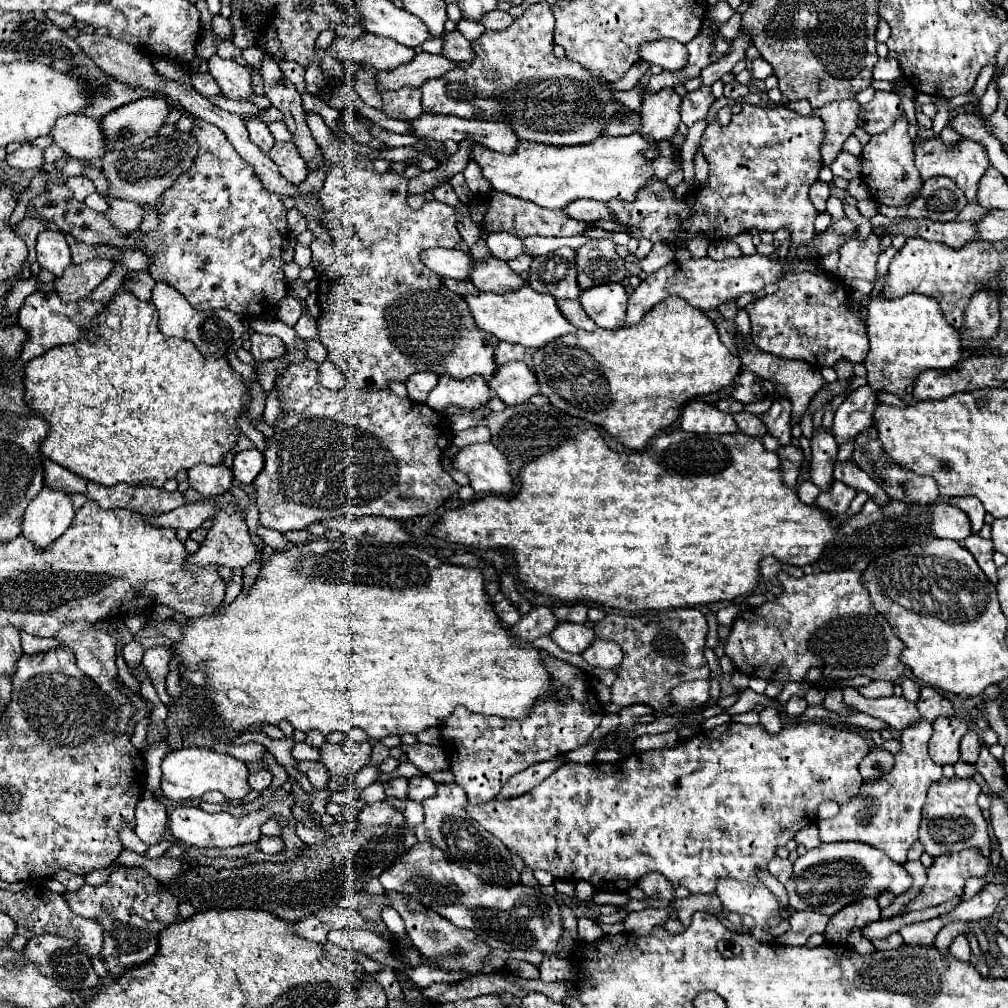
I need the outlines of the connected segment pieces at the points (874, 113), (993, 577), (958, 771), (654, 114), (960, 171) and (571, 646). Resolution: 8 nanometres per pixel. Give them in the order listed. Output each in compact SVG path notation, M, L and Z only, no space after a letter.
M875 91L875 97L861 107L859 127L863 127L869 135L883 133L901 113L899 103L901 99L893 91Z
M971 535L971 537L965 539L965 547L971 551L971 555L979 563L981 571L985 571L987 579L997 583L997 567L993 563L993 543L991 543L991 539L983 539L979 535Z
M957 761L953 767L955 767L955 775L957 775L957 777L971 779L971 777L977 773L977 767L975 767L975 765L969 765L969 763L963 763L963 761Z
M661 89L657 93L647 91L639 109L641 127L639 133L645 141L669 141L679 127L681 97L673 89Z
M931 137L927 141L915 141L915 165L921 173L921 179L927 179L935 176L947 176L957 183L959 189L963 189L967 201L975 201L975 193L977 193L977 181L979 177L983 177L985 169L989 167L989 159L987 159L987 149L971 139L961 139L957 145L947 147L941 139Z
M561 623L551 631L551 639L567 653L583 653L595 639L593 629L577 623Z

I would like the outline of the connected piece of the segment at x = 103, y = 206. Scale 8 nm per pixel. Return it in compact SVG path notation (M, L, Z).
M93 193L93 195L89 195L87 199L85 199L85 205L87 207L91 207L93 211L97 211L97 213L105 213L107 211L107 199L103 197L103 195L97 195L97 193Z

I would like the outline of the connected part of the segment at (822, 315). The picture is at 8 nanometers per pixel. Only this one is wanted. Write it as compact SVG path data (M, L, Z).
M789 273L779 283L779 291L775 295L765 295L763 299L757 299L745 307L751 319L751 339L761 351L767 351L777 357L785 359L797 359L811 365L835 365L839 359L861 363L867 357L869 341L865 325L849 311L847 307L847 289L841 279L835 279L833 275L815 275L815 273Z

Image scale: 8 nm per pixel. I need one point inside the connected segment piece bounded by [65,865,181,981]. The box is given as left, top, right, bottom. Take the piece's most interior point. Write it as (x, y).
(132, 907)

